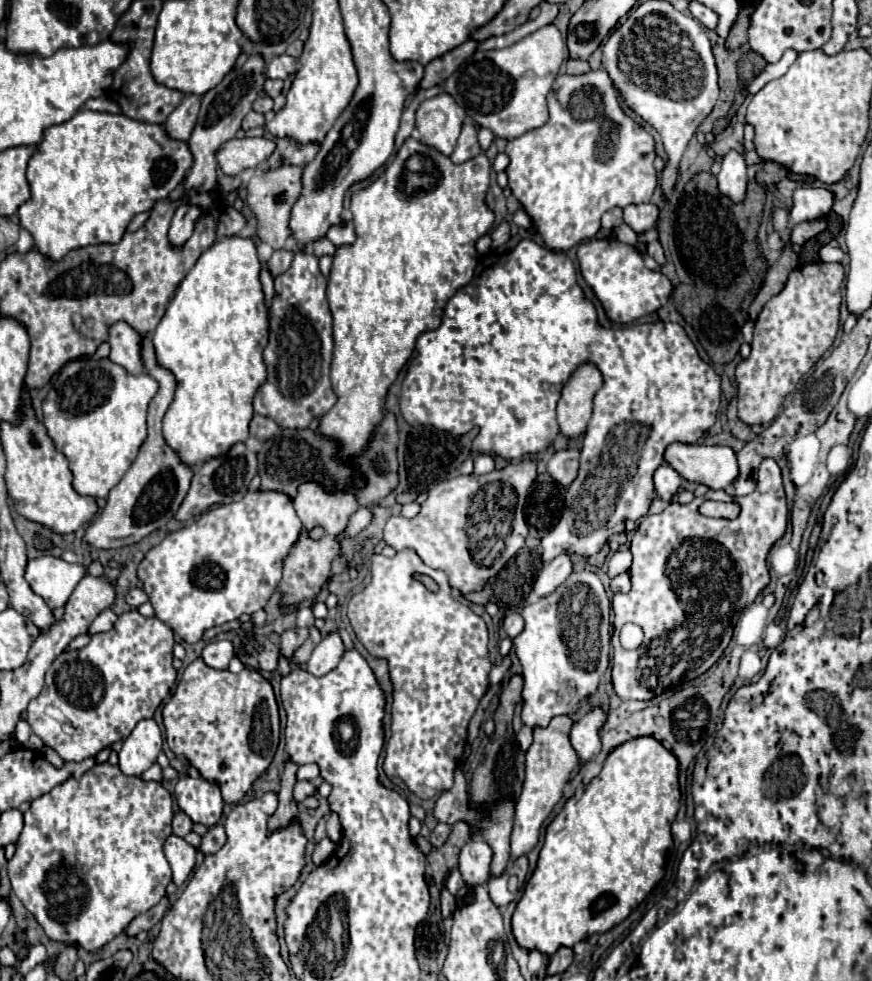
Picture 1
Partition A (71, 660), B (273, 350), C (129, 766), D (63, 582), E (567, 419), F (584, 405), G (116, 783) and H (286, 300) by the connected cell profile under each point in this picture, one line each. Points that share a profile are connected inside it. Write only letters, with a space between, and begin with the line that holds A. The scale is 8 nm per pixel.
A
B H
C
D
E F
G

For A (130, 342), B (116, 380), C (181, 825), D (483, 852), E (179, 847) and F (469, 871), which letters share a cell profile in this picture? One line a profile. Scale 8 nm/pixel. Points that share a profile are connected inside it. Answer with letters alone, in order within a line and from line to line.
A
B
C
D F
E

